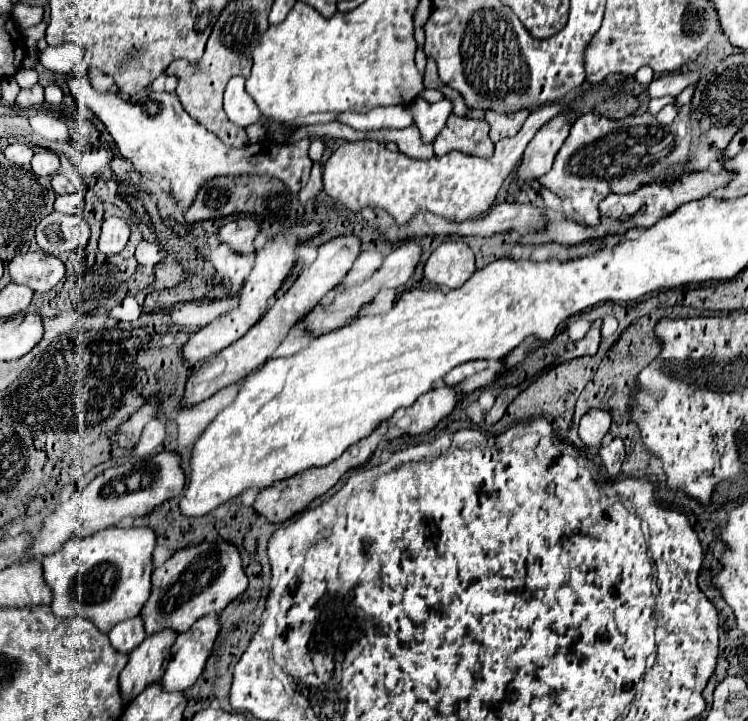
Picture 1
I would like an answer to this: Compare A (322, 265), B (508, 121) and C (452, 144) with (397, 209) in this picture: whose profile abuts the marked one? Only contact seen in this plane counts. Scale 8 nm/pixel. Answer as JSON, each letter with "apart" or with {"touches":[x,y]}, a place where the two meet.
{"A":"apart","B":{"touches":[516,133]},"C":{"touches":[468,154]}}

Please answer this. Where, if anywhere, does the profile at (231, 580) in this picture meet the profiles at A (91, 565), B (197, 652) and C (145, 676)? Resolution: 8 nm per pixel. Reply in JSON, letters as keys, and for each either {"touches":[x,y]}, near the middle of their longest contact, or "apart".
{"A":{"touches":[149,590]},"B":{"touches":[197,620]},"C":{"touches":[164,628]}}

